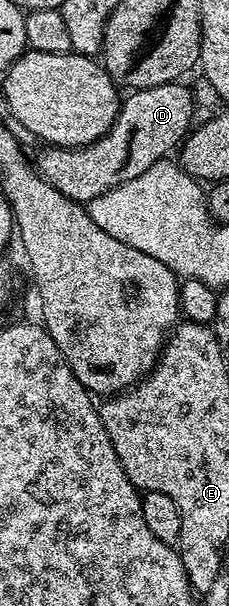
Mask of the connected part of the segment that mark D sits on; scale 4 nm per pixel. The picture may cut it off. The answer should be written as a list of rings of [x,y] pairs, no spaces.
[[[181,81],[163,83],[159,87],[134,89],[122,100],[121,109],[117,112],[115,123],[99,139],[90,145],[81,145],[77,149],[60,147],[42,148],[42,153],[35,157],[35,168],[55,191],[63,191],[71,200],[78,203],[94,201],[99,195],[127,183],[127,179],[135,179],[135,175],[143,175],[147,167],[155,167],[155,163],[166,160],[169,153],[178,148],[189,136],[193,121],[193,93]]]

